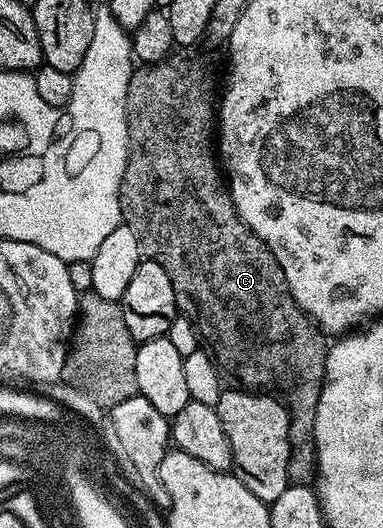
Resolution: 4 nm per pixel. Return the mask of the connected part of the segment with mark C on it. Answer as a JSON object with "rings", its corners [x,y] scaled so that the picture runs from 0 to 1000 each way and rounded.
{"rings":[[[433,110],[413,121],[368,121],[350,127],[342,155],[332,163],[332,201],[326,203],[326,229],[337,248],[337,305],[316,339],[316,415],[334,424],[368,460],[371,479],[386,491],[415,496],[426,511],[436,511],[436,527],[457,542],[457,572],[470,597],[501,606],[514,619],[522,650],[533,653],[580,714],[608,718],[606,725],[632,739],[674,746],[710,746],[755,777],[755,835],[765,839],[765,860],[755,866],[757,917],[804,919],[822,902],[822,871],[802,854],[812,841],[817,809],[822,807],[822,777],[833,769],[833,746],[843,739],[849,714],[849,669],[854,665],[854,636],[825,614],[809,606],[770,572],[760,549],[739,527],[739,511],[702,468],[671,443],[619,409],[608,377],[598,373],[590,343],[582,339],[582,320],[572,309],[569,290],[561,286],[561,174],[556,182],[556,144],[514,114],[452,114]]]}

